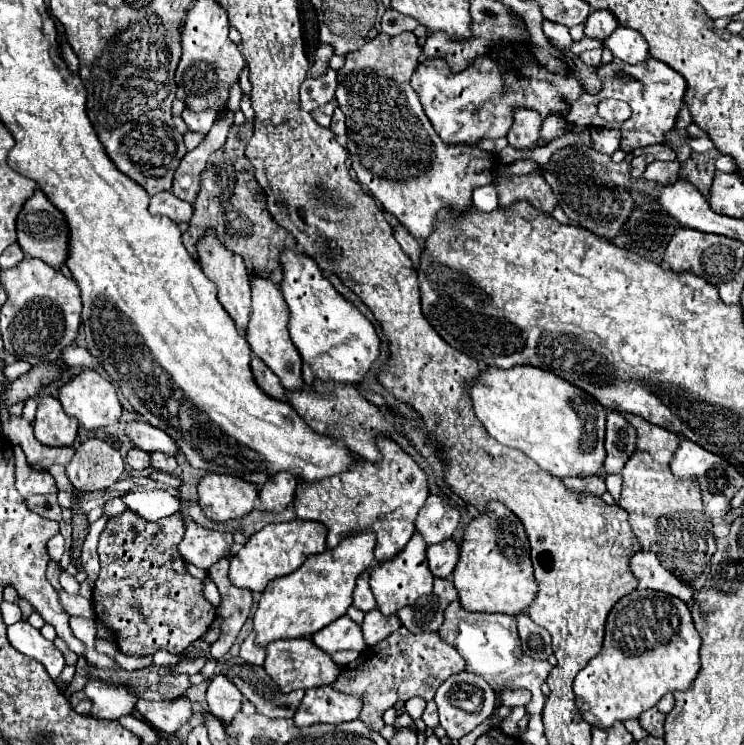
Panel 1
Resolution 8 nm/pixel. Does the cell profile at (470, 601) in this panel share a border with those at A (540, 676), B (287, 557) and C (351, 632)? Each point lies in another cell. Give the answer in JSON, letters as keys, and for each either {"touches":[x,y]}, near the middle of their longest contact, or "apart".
{"A":{"touches":[483,611]},"B":"apart","C":"apart"}

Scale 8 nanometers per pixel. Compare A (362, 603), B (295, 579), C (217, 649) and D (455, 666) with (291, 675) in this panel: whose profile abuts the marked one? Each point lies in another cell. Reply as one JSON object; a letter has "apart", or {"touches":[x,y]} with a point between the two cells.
{"A":"apart","B":{"touches":[287,636]},"C":"apart","D":{"touches":[336,677]}}

